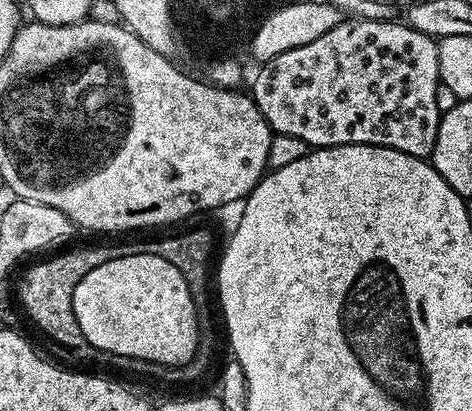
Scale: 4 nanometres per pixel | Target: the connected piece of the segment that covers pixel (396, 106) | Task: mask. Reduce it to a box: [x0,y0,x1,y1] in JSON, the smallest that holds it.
[251,18,443,158]

